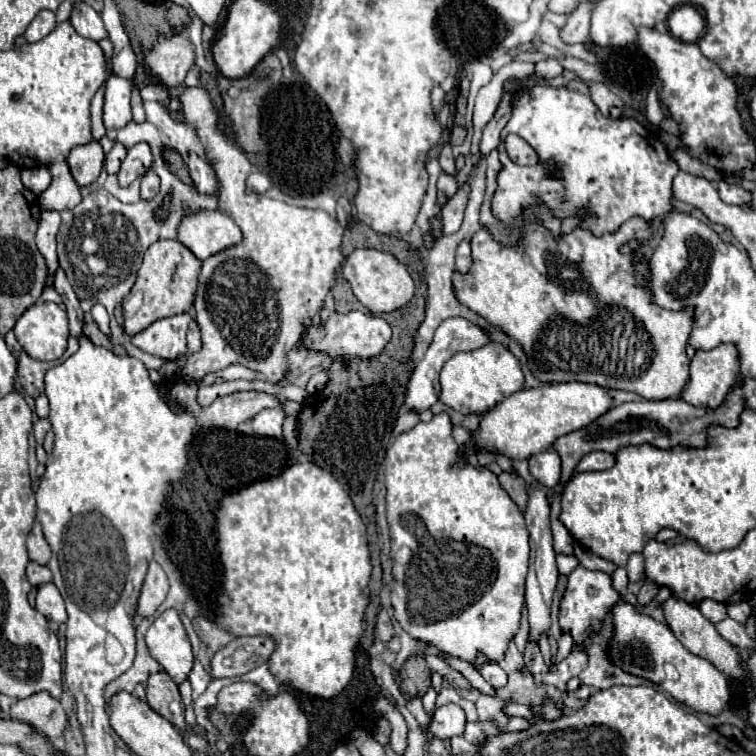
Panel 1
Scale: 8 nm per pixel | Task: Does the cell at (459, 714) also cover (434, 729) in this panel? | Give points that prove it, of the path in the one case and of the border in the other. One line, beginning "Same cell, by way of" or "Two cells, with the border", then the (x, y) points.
Same cell, by way of (444, 730)

